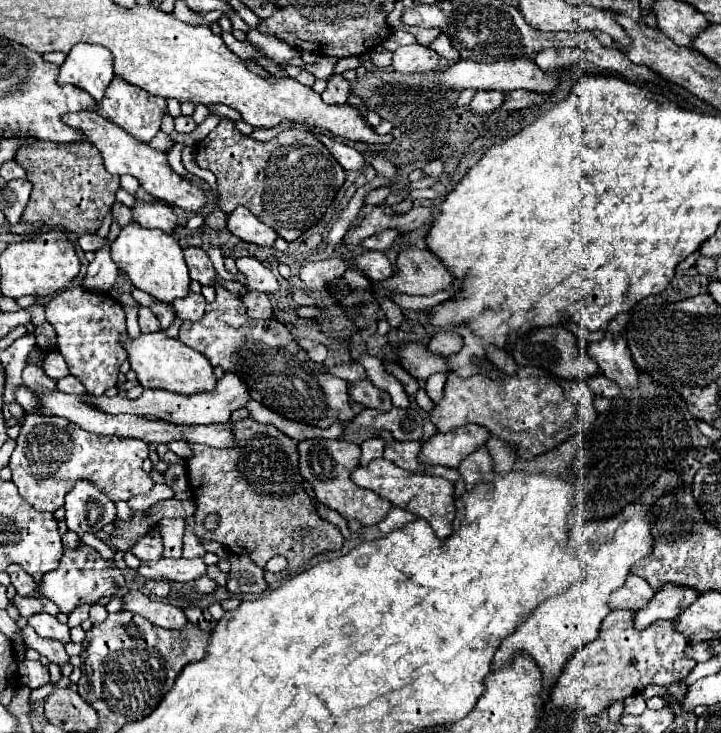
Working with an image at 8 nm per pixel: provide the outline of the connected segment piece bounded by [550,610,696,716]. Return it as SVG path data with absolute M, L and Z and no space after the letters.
M612 610L602 622L598 638L572 654L550 694L556 708L598 716L614 702L640 694L648 684L664 686L690 674L696 662L686 656L688 640L676 630L676 620L658 620L644 630L636 630L634 618L636 610Z

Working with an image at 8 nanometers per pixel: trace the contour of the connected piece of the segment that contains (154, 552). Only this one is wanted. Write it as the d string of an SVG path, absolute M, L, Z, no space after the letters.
M158 530L148 532L148 534L132 548L132 554L134 554L136 558L140 558L142 562L160 560L160 558L162 558L162 552L164 552L164 544L162 544L162 536L160 536Z

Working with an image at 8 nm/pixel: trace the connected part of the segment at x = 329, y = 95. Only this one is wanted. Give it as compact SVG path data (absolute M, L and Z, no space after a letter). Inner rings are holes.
M336 74L328 80L326 90L322 92L322 100L326 104L344 104L348 98L348 80L342 74Z

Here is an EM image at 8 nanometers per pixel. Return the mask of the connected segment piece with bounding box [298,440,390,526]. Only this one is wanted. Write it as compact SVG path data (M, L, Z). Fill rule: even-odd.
M302 440L298 444L298 454L300 454L300 474L304 476L304 480L312 484L318 502L336 510L346 520L350 518L360 520L364 526L372 526L388 514L390 510L388 500L384 500L372 490L356 486L350 480L350 472L352 468L358 466L358 458L360 458L358 444L348 440Z

